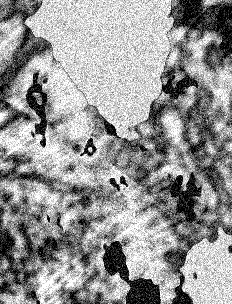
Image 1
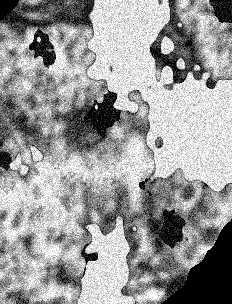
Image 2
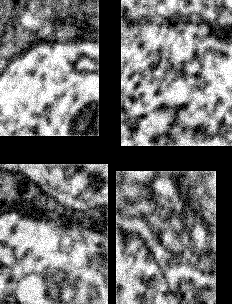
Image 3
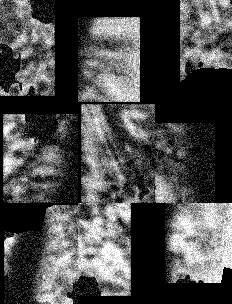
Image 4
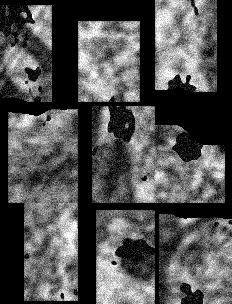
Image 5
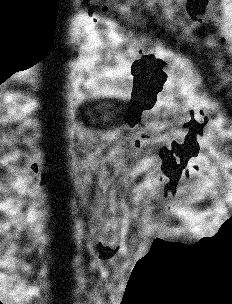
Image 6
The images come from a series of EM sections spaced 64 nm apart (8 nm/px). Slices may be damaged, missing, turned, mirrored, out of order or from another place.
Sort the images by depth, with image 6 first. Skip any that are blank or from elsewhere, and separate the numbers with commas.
6, 1, 5, 3, 4, 2

